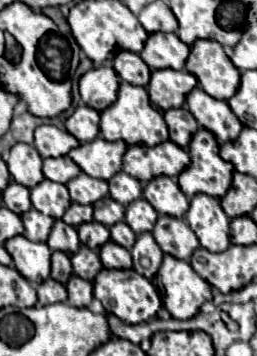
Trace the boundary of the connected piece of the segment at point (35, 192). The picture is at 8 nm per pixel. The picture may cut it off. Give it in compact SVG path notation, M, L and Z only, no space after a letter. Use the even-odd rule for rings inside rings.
M42 180L34 188L30 188L30 200L36 210L46 216L52 216L54 220L62 218L66 208L72 204L68 188L52 180Z

